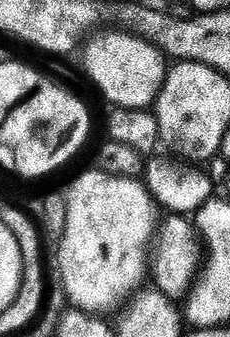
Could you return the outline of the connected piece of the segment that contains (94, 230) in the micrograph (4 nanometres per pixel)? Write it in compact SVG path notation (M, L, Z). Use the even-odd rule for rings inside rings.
M91 171L91 173L83 173L68 189L65 189L65 200L67 203L67 222L63 228L63 236L57 242L59 248L59 277L63 280L63 289L67 292L67 297L72 306L76 309L83 309L86 313L96 315L106 314L106 309L111 309L115 304L126 302L140 288L143 273L145 277L145 265L143 269L143 252L148 252L149 246L152 244L153 238L157 233L157 220L155 221L155 211L157 205L152 200L151 194L144 188L138 180L129 177L115 177L113 174L100 173Z

